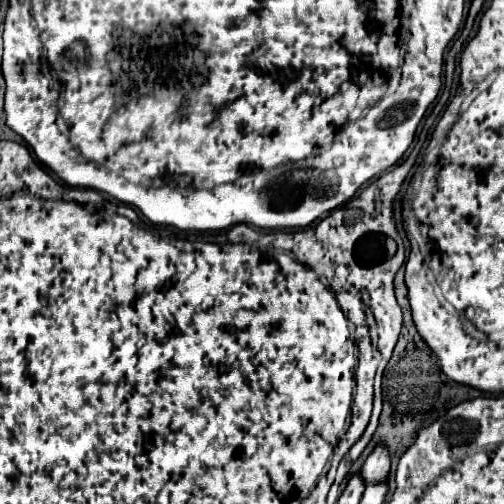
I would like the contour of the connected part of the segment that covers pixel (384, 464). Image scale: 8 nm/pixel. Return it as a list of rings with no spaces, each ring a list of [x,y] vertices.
[[[377,446],[377,448],[369,454],[365,466],[361,468],[361,478],[363,478],[363,482],[365,482],[367,486],[369,486],[369,484],[383,484],[383,482],[387,480],[387,474],[389,474],[389,464],[391,464],[391,460],[389,460],[387,448]]]

